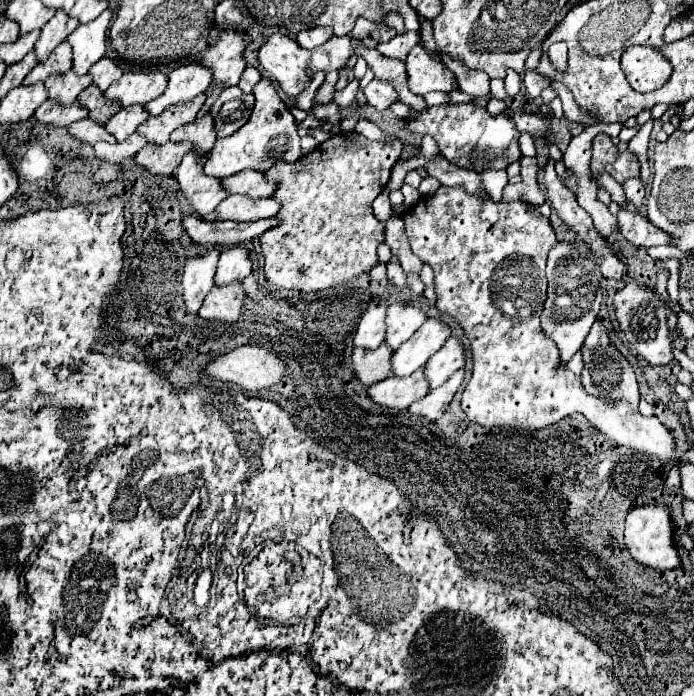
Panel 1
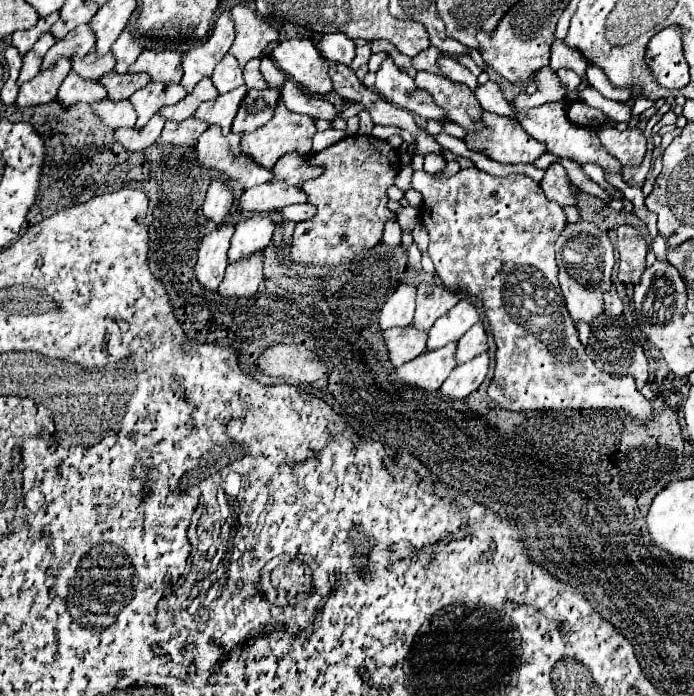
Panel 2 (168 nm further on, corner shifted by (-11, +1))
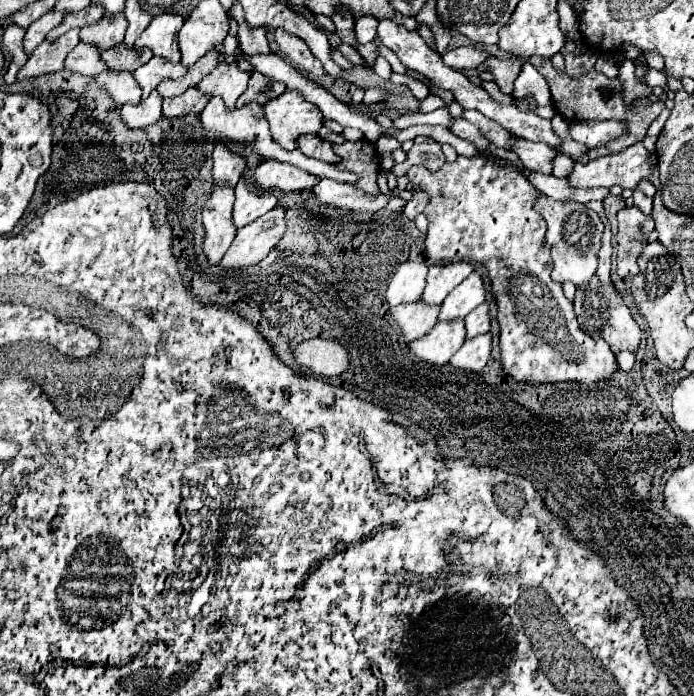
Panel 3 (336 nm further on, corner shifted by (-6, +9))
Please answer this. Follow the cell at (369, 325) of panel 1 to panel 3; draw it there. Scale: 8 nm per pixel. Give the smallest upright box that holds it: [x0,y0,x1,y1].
[385,262,427,306]

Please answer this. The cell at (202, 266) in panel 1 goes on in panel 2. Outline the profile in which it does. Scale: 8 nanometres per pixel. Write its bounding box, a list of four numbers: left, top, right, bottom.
[196,224,234,290]

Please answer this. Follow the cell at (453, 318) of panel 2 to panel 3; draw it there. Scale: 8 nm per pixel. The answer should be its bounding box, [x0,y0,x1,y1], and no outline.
[437,272,485,320]

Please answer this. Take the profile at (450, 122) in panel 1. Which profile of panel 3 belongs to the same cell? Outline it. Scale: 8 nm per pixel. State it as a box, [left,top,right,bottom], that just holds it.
[511,138,555,174]

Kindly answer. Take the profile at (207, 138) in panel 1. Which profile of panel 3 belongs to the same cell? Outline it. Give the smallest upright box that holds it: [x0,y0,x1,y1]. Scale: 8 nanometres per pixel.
[199,62,249,110]

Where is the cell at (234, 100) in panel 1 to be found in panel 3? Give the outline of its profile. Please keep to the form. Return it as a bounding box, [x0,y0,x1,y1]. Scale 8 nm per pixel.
[237,72,285,106]

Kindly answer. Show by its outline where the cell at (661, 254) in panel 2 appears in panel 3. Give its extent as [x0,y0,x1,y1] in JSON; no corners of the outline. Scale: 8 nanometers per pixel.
[633,189,653,216]

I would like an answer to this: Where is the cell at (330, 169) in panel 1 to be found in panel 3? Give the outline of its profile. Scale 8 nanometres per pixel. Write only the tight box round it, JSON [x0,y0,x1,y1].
[333,140,381,196]

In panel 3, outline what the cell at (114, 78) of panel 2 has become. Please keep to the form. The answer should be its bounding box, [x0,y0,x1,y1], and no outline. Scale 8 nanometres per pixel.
[101,44,153,72]

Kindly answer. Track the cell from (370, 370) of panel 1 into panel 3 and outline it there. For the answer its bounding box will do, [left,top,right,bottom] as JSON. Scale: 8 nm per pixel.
[391,302,439,344]

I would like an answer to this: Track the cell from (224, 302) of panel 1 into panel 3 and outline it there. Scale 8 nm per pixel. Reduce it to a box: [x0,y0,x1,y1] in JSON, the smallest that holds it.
[219,206,285,268]

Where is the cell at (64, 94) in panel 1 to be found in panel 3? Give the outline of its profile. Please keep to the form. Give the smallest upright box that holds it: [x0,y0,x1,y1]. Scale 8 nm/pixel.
[79,14,127,50]

